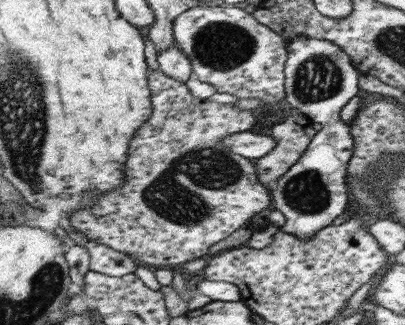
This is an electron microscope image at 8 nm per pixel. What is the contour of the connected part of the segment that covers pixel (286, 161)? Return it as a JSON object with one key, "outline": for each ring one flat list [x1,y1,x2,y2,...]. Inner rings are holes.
{"outline":[[302,113,289,116,271,129,271,137,278,143,271,153,257,160,259,181,265,187,275,187,277,181,307,152,318,134,314,125,315,122]]}

